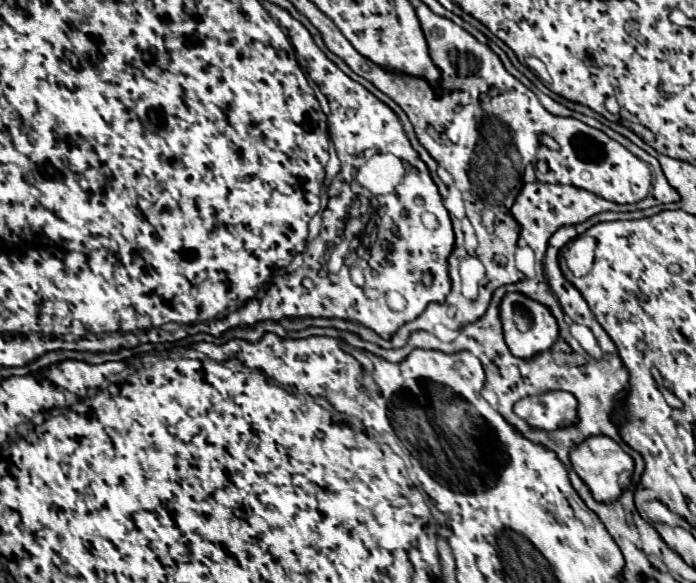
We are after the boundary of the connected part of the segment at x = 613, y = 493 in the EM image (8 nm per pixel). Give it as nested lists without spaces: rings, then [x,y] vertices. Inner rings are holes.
[[[607,436],[587,438],[583,444],[573,448],[571,464],[573,464],[575,472],[579,474],[579,478],[587,484],[587,488],[591,490],[591,494],[597,502],[615,502],[615,498],[619,498],[619,494],[623,494],[623,490],[619,486],[619,474],[621,472],[633,474],[633,458],[615,440],[611,440]]]

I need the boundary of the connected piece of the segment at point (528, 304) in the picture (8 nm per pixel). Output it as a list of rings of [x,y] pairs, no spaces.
[[[521,292],[505,294],[501,302],[501,322],[503,322],[505,342],[511,354],[521,360],[529,360],[541,352],[547,352],[559,338],[559,326],[557,326],[555,316],[549,312],[549,308]]]

